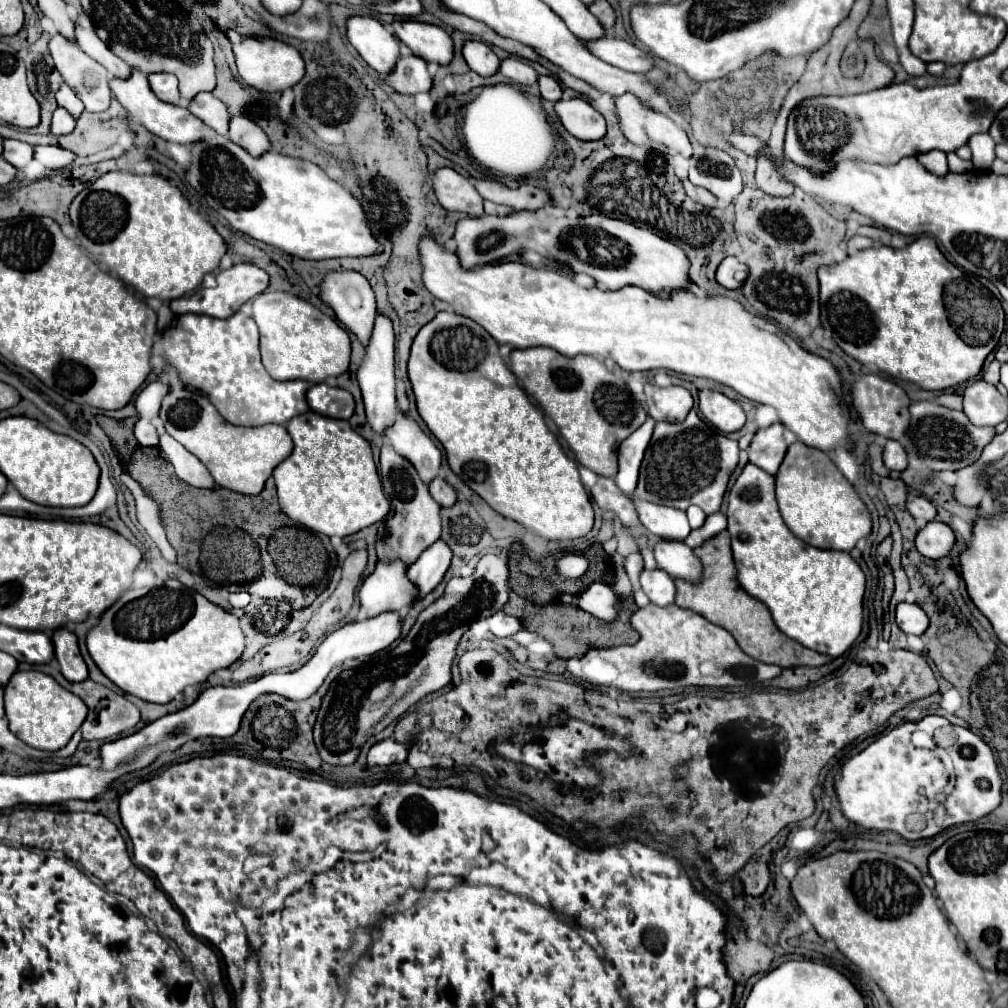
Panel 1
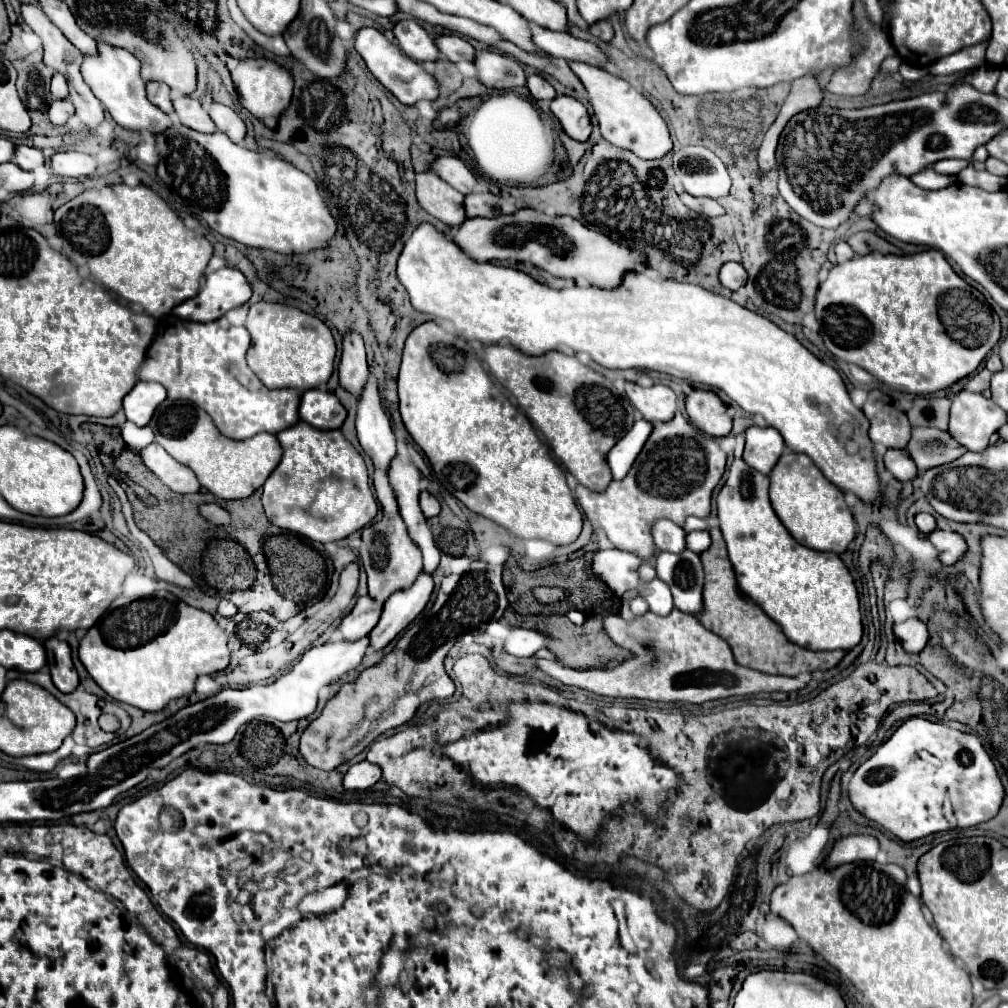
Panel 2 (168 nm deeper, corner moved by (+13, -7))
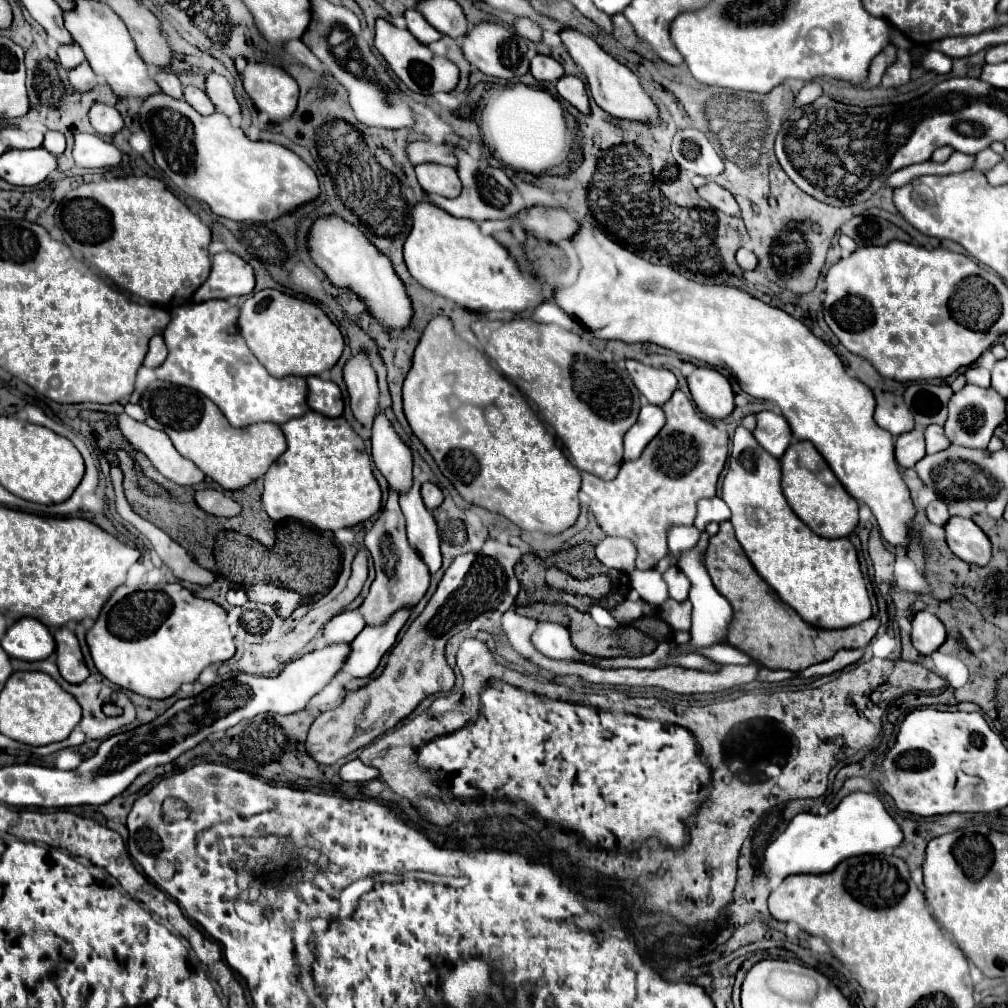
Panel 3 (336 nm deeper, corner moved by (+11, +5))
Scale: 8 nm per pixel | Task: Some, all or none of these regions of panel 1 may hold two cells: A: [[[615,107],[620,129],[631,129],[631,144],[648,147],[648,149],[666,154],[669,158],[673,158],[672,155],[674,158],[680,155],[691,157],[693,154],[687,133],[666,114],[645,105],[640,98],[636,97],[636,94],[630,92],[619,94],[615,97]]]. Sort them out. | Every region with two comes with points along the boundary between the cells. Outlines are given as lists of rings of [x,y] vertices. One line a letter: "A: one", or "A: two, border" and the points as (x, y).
A: one

